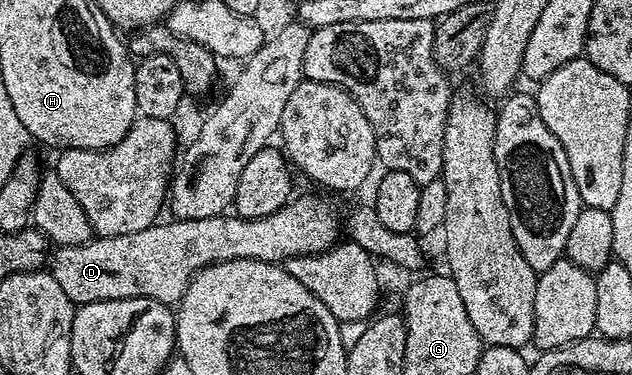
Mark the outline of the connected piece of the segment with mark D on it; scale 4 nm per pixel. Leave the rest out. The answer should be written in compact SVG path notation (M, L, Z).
M298 197L286 202L280 211L272 211L272 215L264 215L260 219L248 219L237 215L223 215L208 219L192 219L179 221L170 219L167 225L155 223L144 231L136 231L132 235L112 235L111 237L95 236L83 245L63 245L52 253L52 272L56 283L73 301L75 306L87 305L93 301L115 301L125 297L143 297L156 299L160 303L174 307L181 301L184 291L188 291L190 278L198 270L215 265L221 261L232 259L256 259L257 261L285 262L288 257L322 253L331 249L339 240L340 217L326 201L318 197Z

